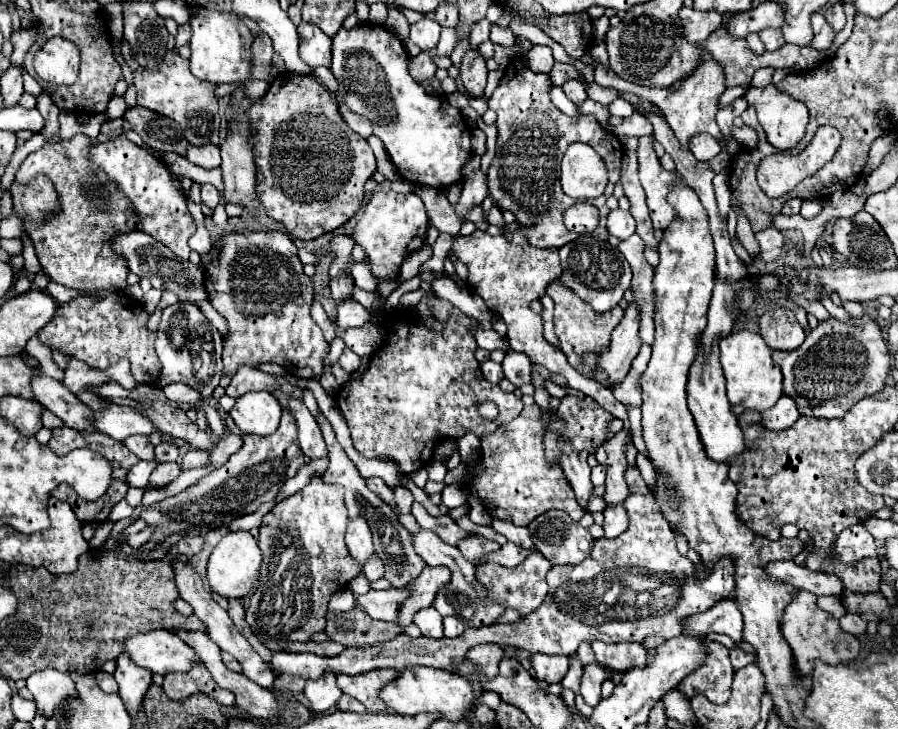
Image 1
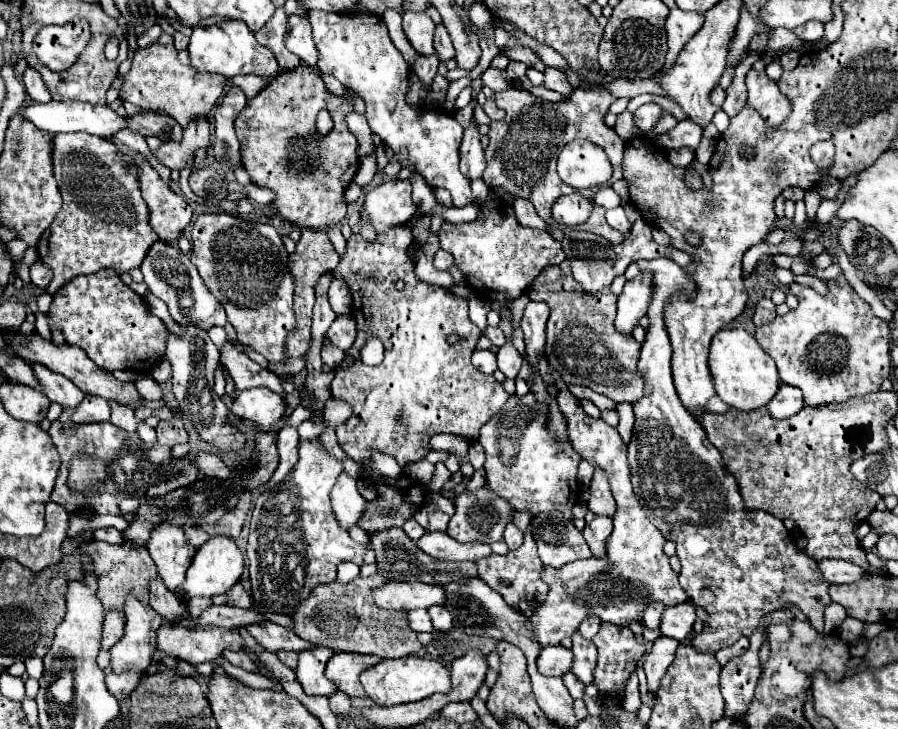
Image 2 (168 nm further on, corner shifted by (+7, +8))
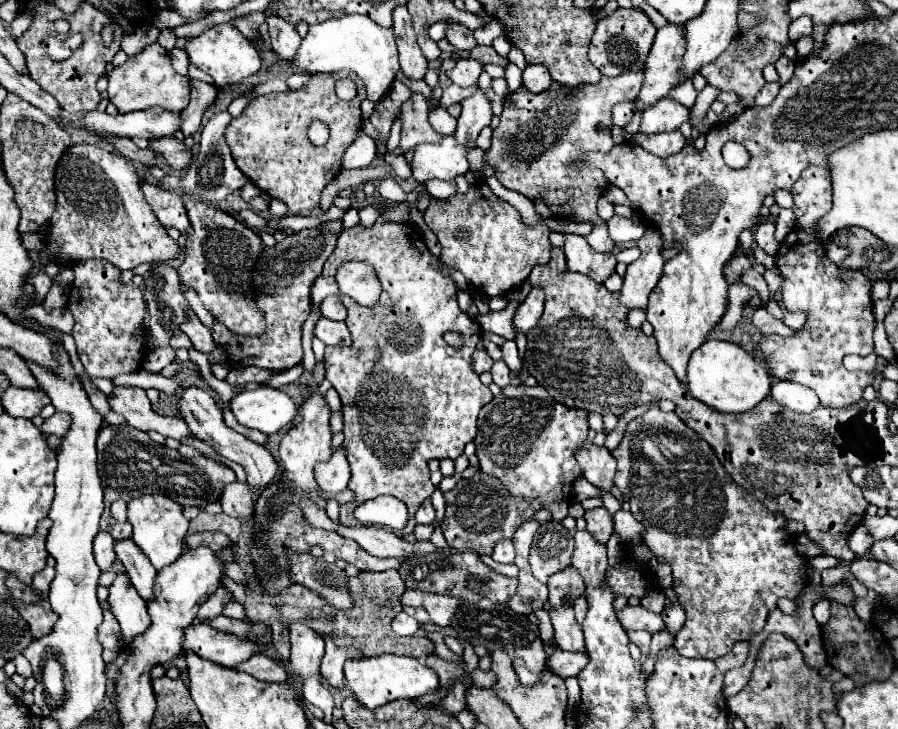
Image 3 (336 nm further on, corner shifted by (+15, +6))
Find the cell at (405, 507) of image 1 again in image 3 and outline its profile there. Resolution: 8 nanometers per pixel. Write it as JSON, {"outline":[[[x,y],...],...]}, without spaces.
{"outline":[[[342,447],[334,449],[328,461],[320,461],[320,465],[316,465],[316,481],[320,489],[326,493],[344,491],[348,485],[348,475],[350,475],[350,465]]]}

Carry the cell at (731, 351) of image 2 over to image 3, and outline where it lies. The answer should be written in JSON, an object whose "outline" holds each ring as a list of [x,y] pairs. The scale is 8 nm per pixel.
{"outline":[[[708,339],[692,353],[688,361],[686,389],[692,397],[722,413],[742,413],[758,405],[770,393],[770,375],[766,367],[740,345]]]}

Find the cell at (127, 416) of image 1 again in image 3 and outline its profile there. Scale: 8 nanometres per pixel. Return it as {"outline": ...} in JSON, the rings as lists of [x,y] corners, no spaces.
{"outline":[[[54,413],[50,419],[46,419],[40,427],[44,435],[64,435],[70,425],[70,415],[68,413]]]}

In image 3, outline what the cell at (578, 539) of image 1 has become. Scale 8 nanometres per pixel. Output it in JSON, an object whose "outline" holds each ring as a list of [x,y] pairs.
{"outline":[[[556,521],[542,523],[530,549],[530,567],[534,577],[542,583],[548,583],[548,577],[570,567],[572,551],[574,537],[568,529]]]}

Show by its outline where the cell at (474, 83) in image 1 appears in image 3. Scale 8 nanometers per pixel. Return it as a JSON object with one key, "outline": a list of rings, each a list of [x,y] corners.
{"outline":[[[450,21],[450,27],[446,31],[446,39],[460,51],[468,51],[468,49],[474,49],[478,45],[472,31],[460,23],[454,23],[454,21]]]}

